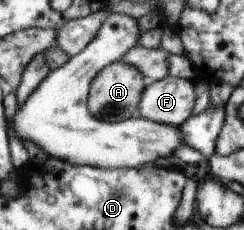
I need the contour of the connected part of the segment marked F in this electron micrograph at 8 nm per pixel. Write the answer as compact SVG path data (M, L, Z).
M165 76L143 88L137 118L179 127L191 117L193 104L194 82L175 76Z

